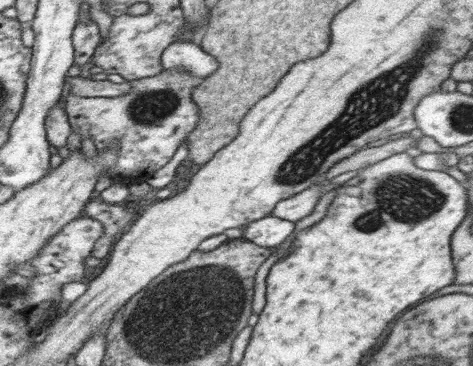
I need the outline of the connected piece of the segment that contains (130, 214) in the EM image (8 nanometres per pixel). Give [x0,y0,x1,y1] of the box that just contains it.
[85,198,140,258]

